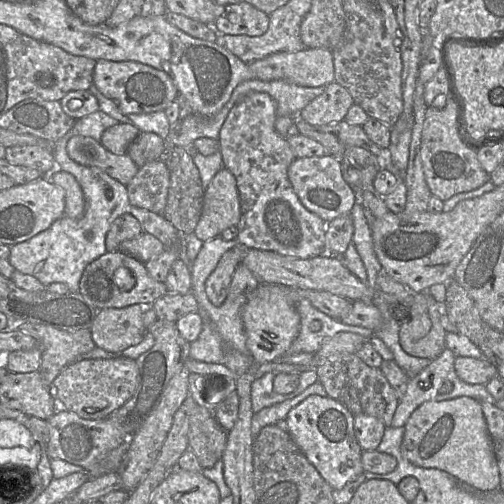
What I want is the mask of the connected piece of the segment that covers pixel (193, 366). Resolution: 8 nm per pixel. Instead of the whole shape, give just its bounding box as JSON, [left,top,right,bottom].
[185,358,236,411]

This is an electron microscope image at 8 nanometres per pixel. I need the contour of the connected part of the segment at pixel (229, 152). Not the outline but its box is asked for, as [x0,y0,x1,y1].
[219,92,327,259]

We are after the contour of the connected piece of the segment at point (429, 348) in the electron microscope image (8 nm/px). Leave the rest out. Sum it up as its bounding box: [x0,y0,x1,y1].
[399,291,447,360]

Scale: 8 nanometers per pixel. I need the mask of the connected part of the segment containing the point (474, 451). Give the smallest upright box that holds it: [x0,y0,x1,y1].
[401,396,499,491]

